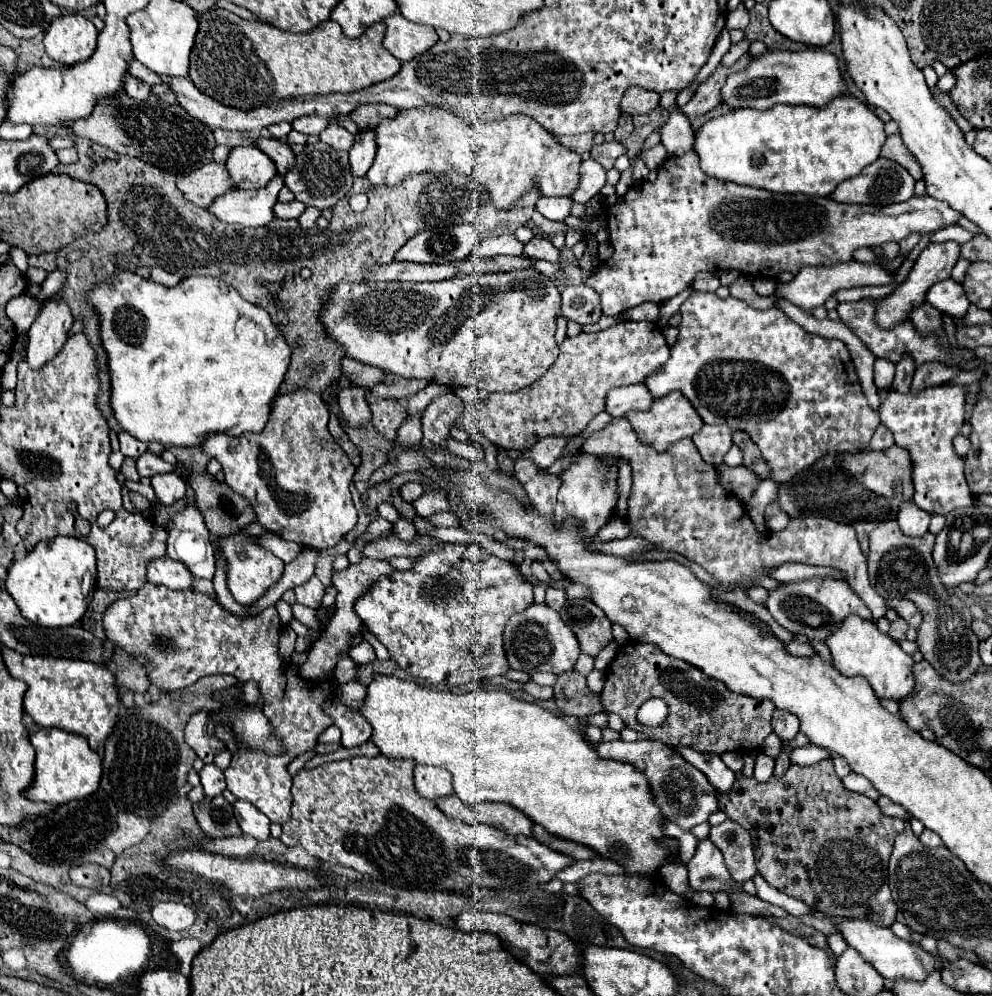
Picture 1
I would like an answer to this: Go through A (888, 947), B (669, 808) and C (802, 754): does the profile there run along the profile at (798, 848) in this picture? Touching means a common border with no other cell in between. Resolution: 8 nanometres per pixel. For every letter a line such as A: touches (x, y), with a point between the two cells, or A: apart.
A: touches (865, 918)
B: touches (716, 800)
C: touches (811, 764)

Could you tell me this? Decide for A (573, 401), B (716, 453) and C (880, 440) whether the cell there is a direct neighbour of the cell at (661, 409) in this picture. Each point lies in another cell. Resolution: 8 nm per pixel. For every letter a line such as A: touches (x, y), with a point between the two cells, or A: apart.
A: apart
B: touches (697, 430)
C: apart

